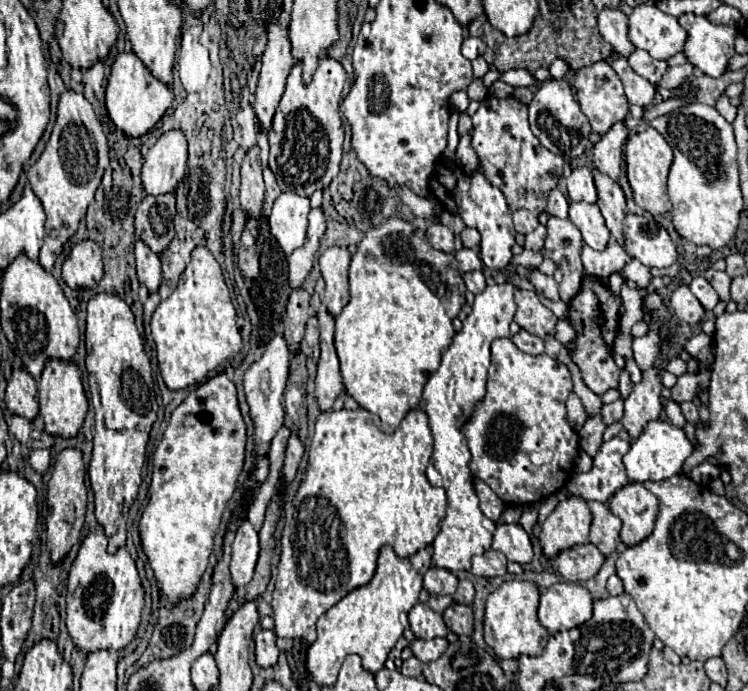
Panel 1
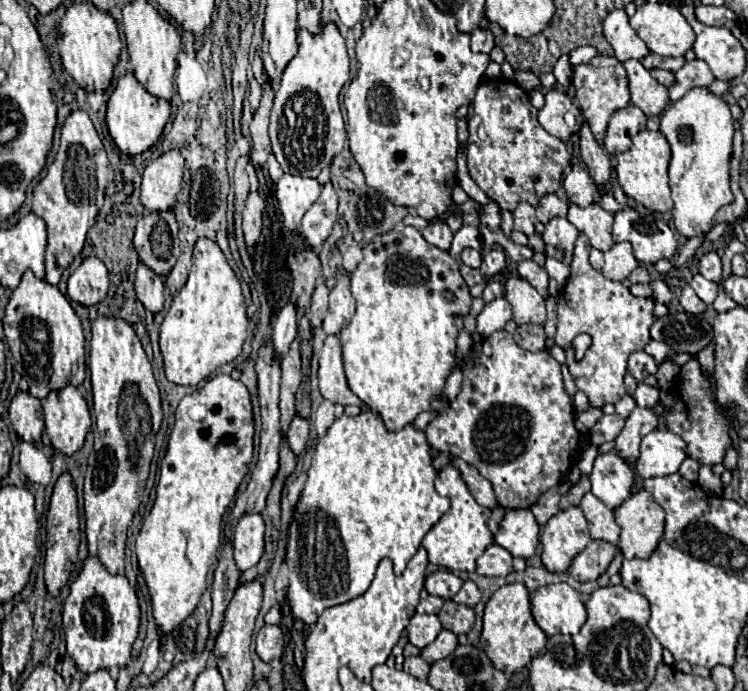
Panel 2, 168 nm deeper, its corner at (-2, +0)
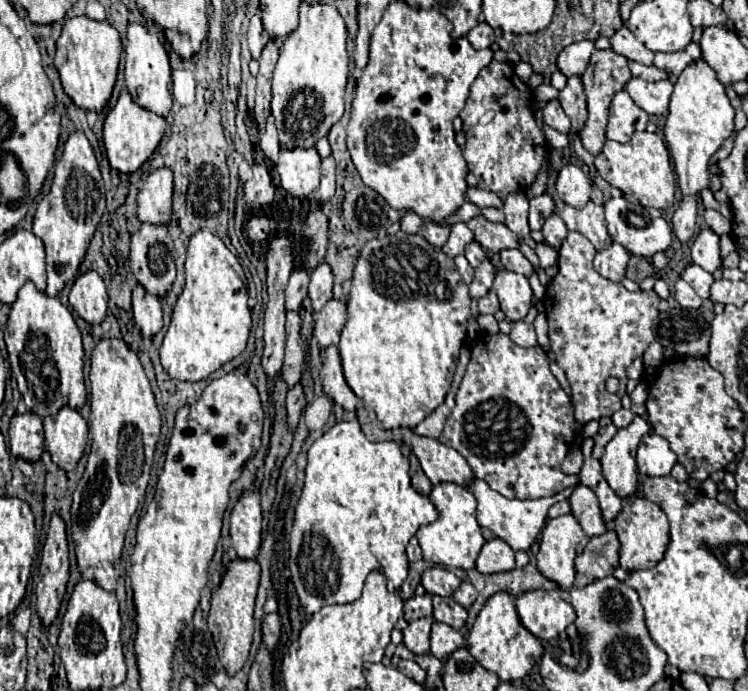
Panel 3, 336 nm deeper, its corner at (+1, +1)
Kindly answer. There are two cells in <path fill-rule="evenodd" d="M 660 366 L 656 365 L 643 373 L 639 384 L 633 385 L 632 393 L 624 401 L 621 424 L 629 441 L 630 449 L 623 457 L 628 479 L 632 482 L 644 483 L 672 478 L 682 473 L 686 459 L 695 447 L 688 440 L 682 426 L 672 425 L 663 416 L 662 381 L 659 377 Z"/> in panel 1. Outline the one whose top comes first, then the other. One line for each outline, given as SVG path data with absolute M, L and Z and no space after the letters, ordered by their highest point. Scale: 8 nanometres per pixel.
M658 365L646 370L642 380L633 385L632 393L625 398L621 424L628 433L629 441L636 440L644 432L649 421L663 416L664 400L660 396L663 385L659 370Z
M662 417L649 421L644 432L636 440L631 441L630 449L623 457L623 463L628 479L632 482L667 480L682 473L684 462L693 450L695 447L684 434L683 427L672 425Z

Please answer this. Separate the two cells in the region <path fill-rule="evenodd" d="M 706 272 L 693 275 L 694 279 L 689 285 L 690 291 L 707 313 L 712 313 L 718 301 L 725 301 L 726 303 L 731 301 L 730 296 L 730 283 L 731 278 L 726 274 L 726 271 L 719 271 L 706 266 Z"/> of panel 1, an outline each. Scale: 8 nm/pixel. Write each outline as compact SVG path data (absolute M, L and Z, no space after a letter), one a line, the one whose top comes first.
M709 265L706 266L706 272L703 270L702 275L712 288L718 293L719 301L725 301L726 303L731 301L730 296L730 283L731 278L726 274L726 271L719 271L711 268Z
M702 273L693 275L693 277L694 279L689 285L690 291L698 298L698 301L702 304L705 311L707 313L712 313L719 301L718 293L716 293L716 290L712 288L712 285L703 278Z

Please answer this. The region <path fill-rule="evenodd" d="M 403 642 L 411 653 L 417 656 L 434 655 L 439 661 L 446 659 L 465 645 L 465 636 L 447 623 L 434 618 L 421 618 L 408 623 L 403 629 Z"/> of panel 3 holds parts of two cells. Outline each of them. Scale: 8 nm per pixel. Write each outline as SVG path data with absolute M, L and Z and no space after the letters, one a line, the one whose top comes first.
M421 618L408 623L403 629L403 642L417 656L430 654L430 633L434 618Z
M433 622L430 633L430 655L445 662L453 651L464 645L465 636L459 630L453 629L447 623Z

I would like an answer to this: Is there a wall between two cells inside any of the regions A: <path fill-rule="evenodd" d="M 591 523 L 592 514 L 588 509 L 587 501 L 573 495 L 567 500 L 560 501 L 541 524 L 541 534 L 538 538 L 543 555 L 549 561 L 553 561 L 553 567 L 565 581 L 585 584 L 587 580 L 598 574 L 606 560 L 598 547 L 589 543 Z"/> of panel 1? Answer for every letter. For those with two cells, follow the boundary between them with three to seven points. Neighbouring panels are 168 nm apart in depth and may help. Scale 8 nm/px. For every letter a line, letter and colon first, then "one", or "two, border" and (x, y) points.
A: two, border (588, 543), (572, 545), (563, 549), (553, 560)

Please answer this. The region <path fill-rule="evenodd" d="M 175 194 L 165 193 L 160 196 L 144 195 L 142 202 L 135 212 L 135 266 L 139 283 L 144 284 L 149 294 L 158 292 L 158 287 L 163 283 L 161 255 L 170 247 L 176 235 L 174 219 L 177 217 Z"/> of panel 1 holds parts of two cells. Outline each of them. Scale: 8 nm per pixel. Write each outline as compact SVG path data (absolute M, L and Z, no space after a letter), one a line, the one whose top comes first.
M172 192L160 196L144 195L135 212L135 238L142 240L158 256L170 247L176 235L174 195Z
M142 240L135 242L135 266L139 283L146 286L149 294L158 292L163 283L161 256L152 252Z

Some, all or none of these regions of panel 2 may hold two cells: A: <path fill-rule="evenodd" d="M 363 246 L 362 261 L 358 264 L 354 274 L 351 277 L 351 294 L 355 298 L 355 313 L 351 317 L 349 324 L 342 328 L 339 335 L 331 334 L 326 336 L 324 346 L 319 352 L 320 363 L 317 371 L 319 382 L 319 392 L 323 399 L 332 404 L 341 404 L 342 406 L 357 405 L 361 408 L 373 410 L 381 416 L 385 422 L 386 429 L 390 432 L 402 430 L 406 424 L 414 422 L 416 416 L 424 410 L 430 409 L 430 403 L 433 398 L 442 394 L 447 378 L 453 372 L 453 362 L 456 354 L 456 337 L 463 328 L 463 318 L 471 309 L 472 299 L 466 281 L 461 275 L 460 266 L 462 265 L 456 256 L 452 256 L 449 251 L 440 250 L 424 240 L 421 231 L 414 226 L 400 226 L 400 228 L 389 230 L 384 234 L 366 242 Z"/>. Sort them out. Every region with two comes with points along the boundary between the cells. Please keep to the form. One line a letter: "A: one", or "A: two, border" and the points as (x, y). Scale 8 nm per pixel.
A: two, border (339, 335), (338, 341), (347, 385), (364, 407)

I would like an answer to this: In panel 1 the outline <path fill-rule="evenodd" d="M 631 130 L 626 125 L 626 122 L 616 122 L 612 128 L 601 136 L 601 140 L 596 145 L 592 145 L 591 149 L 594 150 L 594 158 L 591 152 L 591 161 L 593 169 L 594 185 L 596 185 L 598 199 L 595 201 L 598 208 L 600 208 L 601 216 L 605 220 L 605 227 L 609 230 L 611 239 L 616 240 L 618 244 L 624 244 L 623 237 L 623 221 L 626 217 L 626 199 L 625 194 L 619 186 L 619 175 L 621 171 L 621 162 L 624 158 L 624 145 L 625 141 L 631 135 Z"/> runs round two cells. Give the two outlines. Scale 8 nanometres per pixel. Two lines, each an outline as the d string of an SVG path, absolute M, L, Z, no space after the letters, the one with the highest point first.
M624 120L616 122L606 134L601 136L601 140L596 145L591 146L594 150L594 158L591 152L592 167L610 176L612 180L618 181L621 171L620 163L624 158L624 142L631 133Z
M595 167L592 169L598 196L595 203L600 208L601 216L605 220L605 227L608 228L611 239L623 245L623 221L627 214L625 194L620 188L619 182L612 180L610 176L604 175Z

